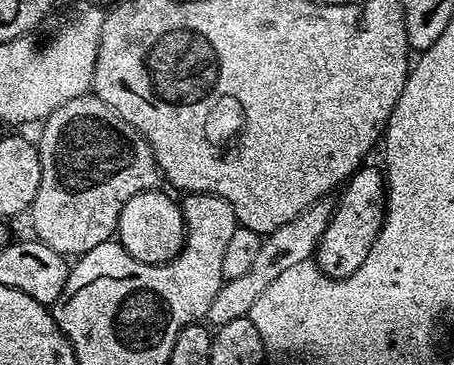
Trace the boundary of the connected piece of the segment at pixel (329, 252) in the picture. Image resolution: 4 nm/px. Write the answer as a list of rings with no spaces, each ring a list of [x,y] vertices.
[[[362,166],[345,181],[336,197],[333,216],[323,230],[323,238],[317,244],[315,253],[316,271],[336,280],[347,278],[363,266],[369,257],[369,248],[385,221],[385,177],[382,169]]]

